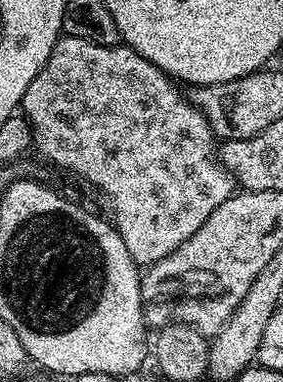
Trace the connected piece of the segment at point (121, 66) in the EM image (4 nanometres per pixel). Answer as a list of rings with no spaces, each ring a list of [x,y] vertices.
[[[62,36],[58,38],[51,56],[47,56],[47,64],[43,64],[39,76],[35,76],[35,80],[31,80],[20,104],[23,117],[32,131],[31,142],[35,150],[37,146],[38,152],[47,161],[54,162],[61,170],[70,170],[75,177],[82,178],[85,182],[90,182],[105,197],[105,206],[109,209],[108,217],[111,219],[112,225],[117,227],[123,244],[127,244],[127,252],[131,252],[131,256],[141,268],[148,268],[175,252],[189,237],[195,235],[195,232],[211,216],[211,212],[218,208],[219,204],[223,204],[235,193],[233,177],[225,171],[224,166],[215,157],[215,135],[213,129],[209,127],[209,121],[205,119],[203,112],[197,109],[186,95],[185,99],[177,89],[179,86],[174,79],[170,78],[168,74],[164,74],[159,68],[155,68],[155,64],[151,64],[151,60],[143,60],[143,56],[139,56],[139,52],[135,52],[130,46],[124,44],[100,46],[91,40]]]

